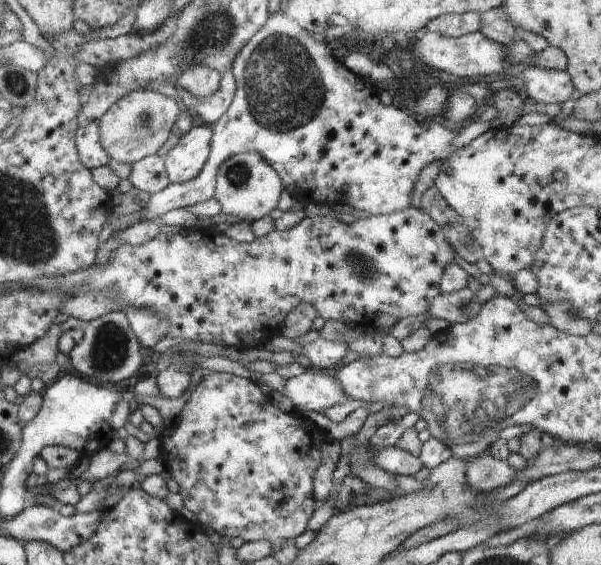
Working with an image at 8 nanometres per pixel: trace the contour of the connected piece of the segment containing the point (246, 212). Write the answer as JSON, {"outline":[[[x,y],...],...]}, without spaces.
{"outline":[[[255,152],[242,153],[227,159],[217,177],[215,199],[223,206],[227,216],[237,216],[246,221],[259,221],[279,207],[279,199],[285,185],[278,171]]]}

